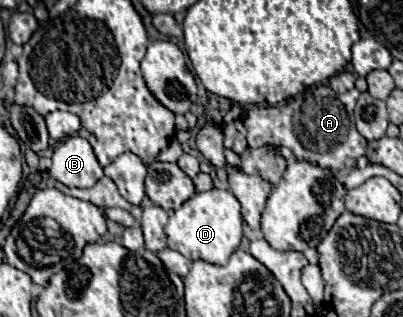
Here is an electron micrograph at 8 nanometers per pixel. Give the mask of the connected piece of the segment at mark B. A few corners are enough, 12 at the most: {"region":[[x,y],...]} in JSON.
{"region":[[79,135],[59,143],[49,173],[87,189],[103,177],[93,147]]}

